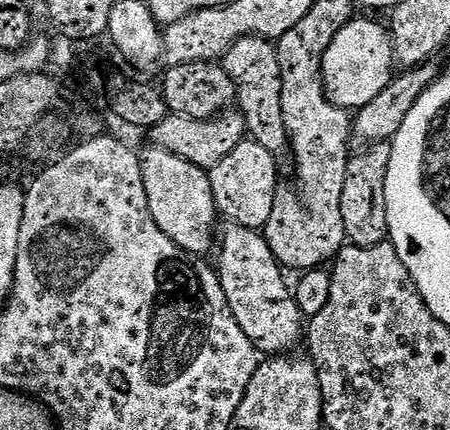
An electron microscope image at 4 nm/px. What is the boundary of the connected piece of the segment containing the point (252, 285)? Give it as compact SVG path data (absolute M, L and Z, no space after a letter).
M233 223L220 233L222 250L216 260L218 281L228 299L228 307L244 335L262 355L286 355L304 337L304 318L294 302L291 286L282 278L283 266L272 255L265 236L257 229Z

